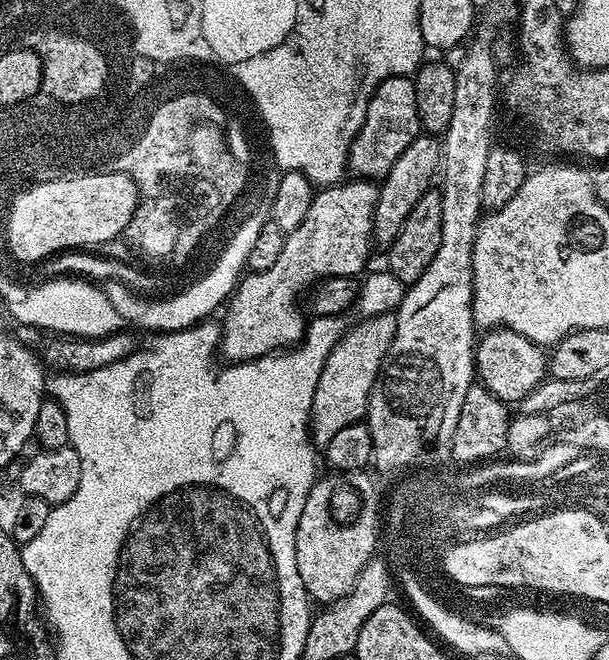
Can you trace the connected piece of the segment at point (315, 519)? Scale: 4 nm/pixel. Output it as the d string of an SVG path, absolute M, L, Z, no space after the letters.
M367 471L333 472L328 476L321 475L312 485L306 498L306 506L302 506L302 518L298 518L298 530L294 550L298 562L298 574L302 578L302 586L308 591L317 605L327 606L340 600L354 586L360 571L373 559L372 552L378 548L378 537L382 532L382 500L374 481L368 477Z

